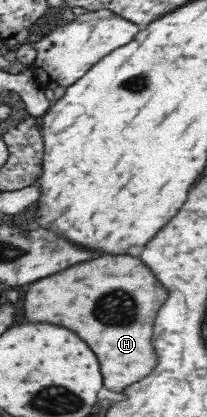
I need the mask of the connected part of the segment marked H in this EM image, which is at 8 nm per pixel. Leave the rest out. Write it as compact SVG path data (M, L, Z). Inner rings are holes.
M102 256L58 272L36 282L26 292L24 314L28 322L48 322L74 330L86 338L102 362L106 388L124 392L156 366L152 342L152 322L158 306L166 298L166 288L157 277L134 256ZM126 290L126 292L118 292ZM48 310L48 312L46 312ZM110 324L112 328L108 328Z

